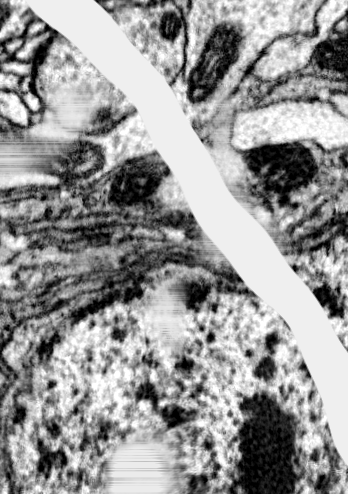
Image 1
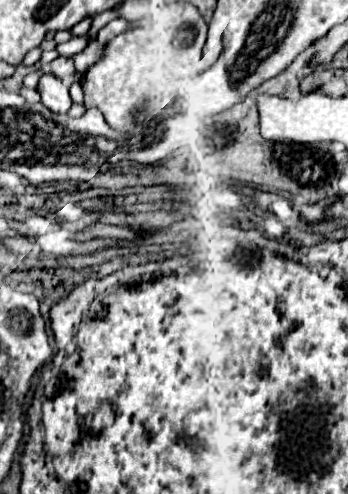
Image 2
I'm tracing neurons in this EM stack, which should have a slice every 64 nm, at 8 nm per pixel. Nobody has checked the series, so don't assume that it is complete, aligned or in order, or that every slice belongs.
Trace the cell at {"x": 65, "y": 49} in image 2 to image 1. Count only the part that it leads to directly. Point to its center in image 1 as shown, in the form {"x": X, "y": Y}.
{"x": 32, "y": 47}

